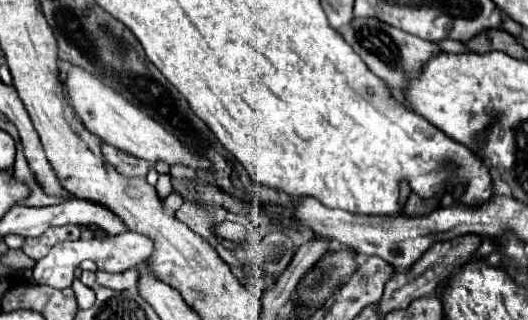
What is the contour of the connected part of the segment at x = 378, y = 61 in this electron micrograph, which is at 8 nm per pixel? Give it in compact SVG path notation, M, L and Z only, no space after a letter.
M353 18L349 28L343 30L343 38L361 56L361 60L367 64L367 68L371 72L375 72L391 88L391 92L395 96L397 96L397 92L401 92L401 84L405 84L405 76L417 76L417 72L421 72L421 64L425 64L425 60L443 52L437 44L411 36L389 24L383 24L377 18Z

